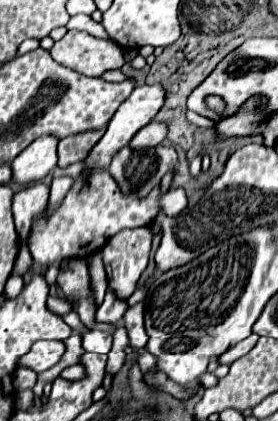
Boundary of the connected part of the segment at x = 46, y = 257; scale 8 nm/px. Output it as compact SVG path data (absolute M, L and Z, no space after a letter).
M99 172L99 174L93 174L87 188L79 180L75 180L73 188L67 194L67 200L63 200L61 206L49 218L43 218L45 214L41 214L33 222L29 250L31 250L33 262L43 268L49 268L53 262L59 262L63 258L87 258L93 252L97 252L119 230L151 224L159 208L167 216L177 216L181 214L185 206L187 206L187 196L183 188L171 188L163 196L159 194L157 188L153 188L147 198L125 196L121 194L111 174Z

